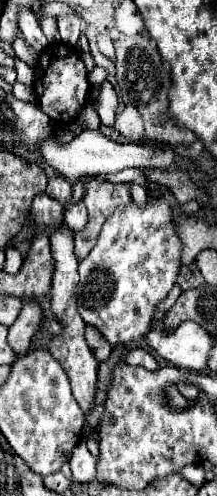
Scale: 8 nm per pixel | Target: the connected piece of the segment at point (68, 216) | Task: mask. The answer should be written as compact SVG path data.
M82 201L66 207L66 211L64 211L64 225L66 225L66 229L76 233L76 231L80 231L86 225L86 221L88 221L88 213L86 213L86 207L84 207Z

